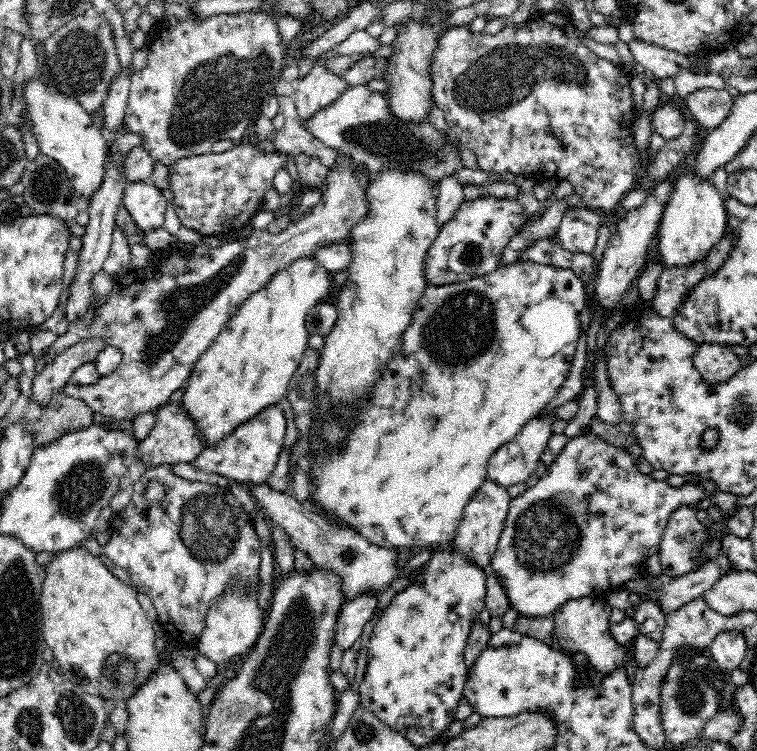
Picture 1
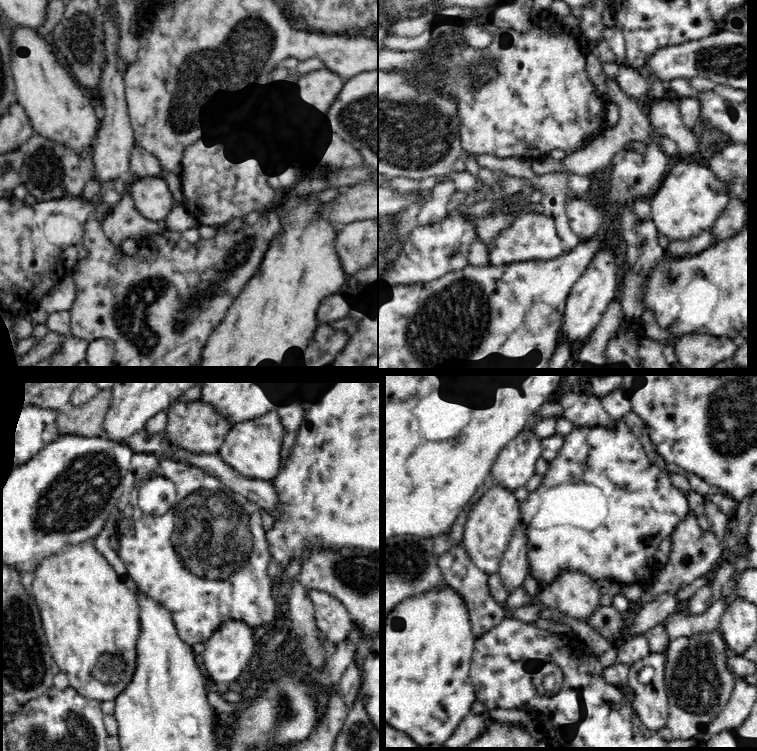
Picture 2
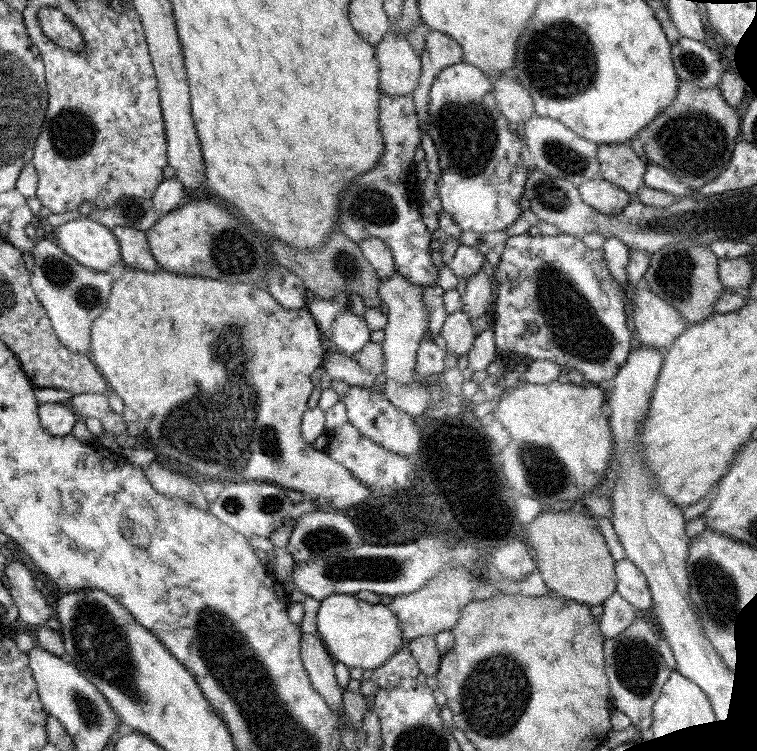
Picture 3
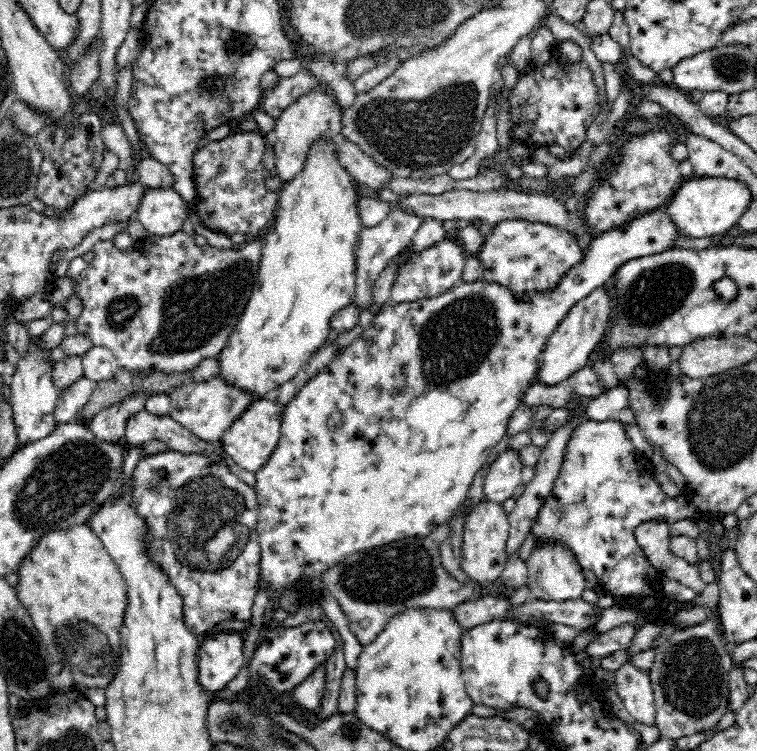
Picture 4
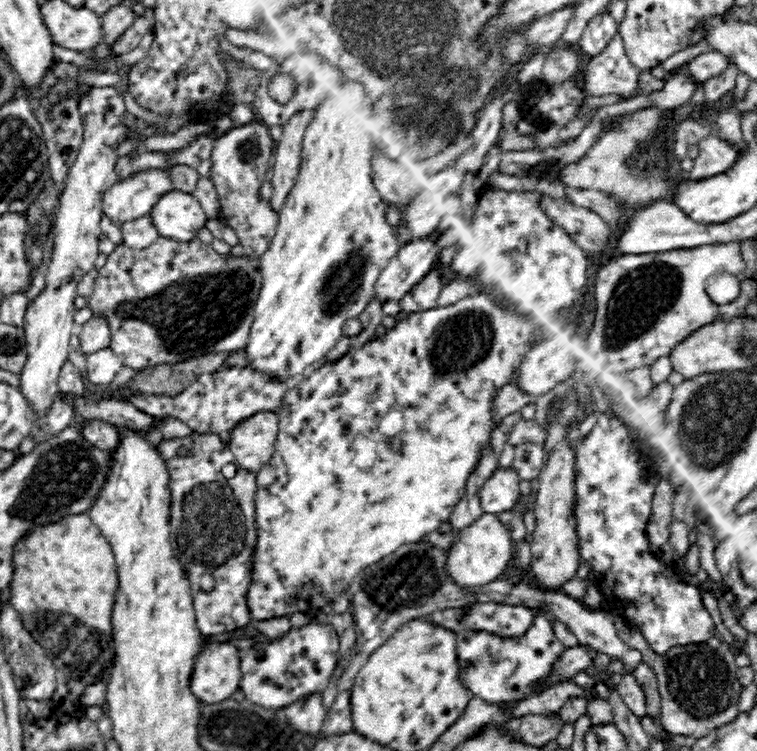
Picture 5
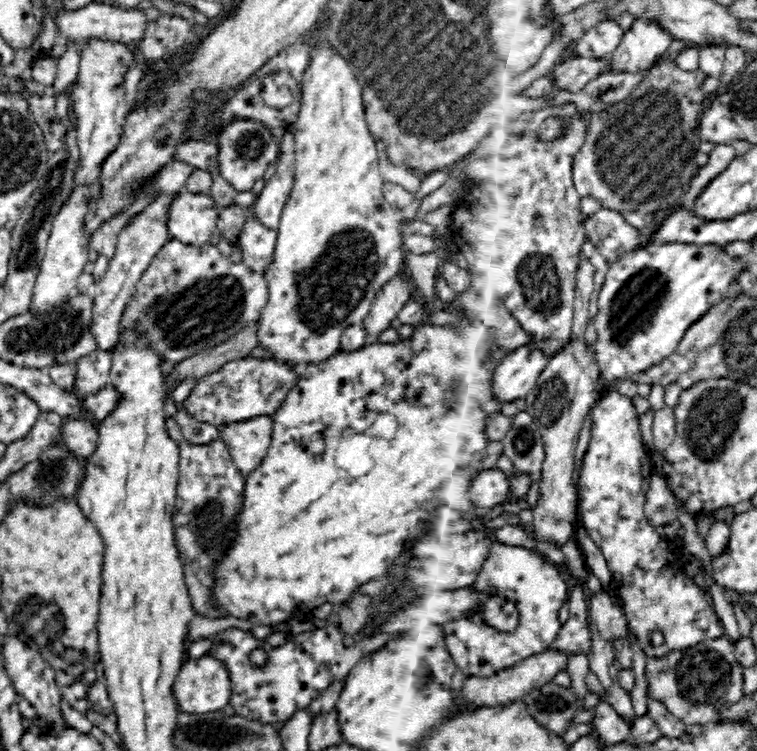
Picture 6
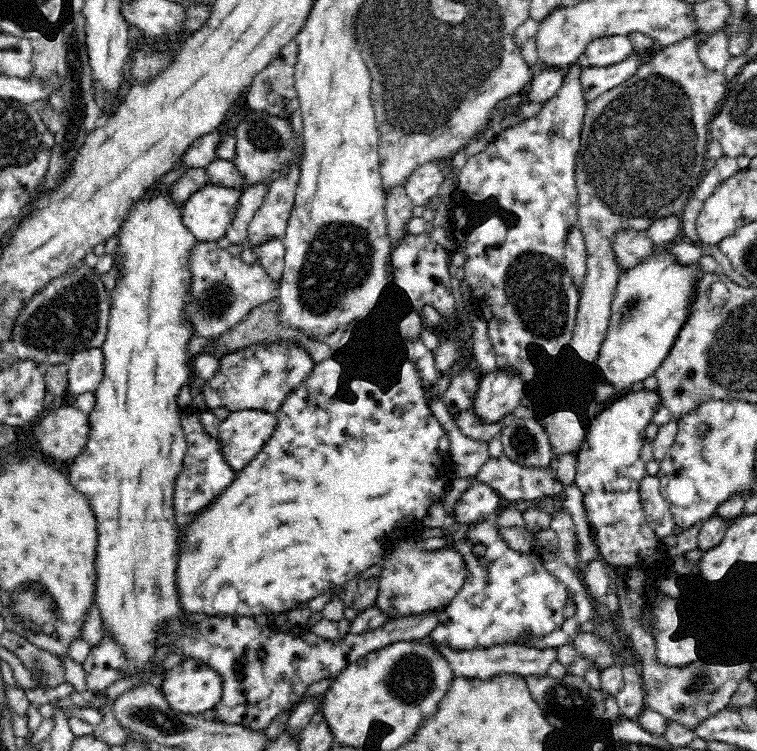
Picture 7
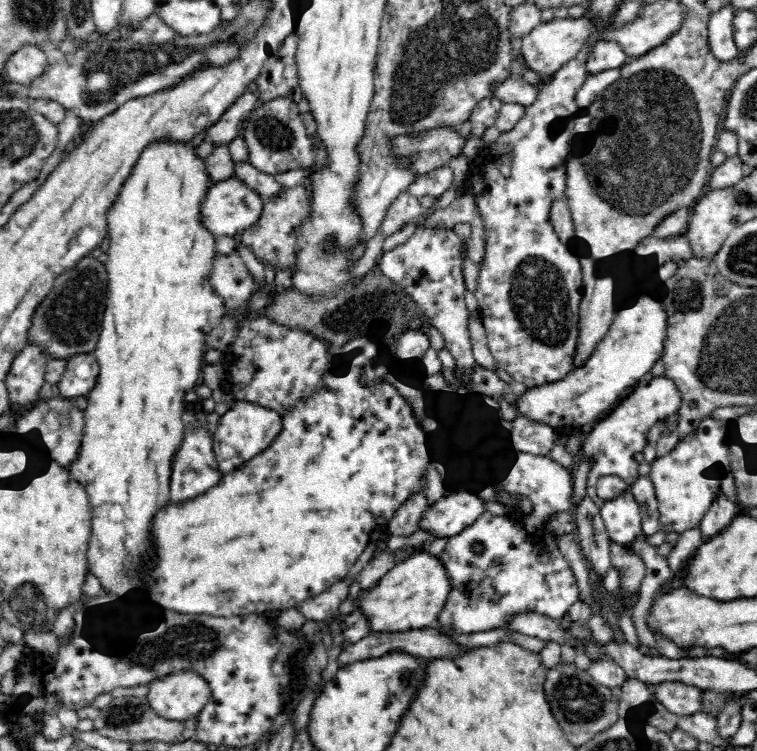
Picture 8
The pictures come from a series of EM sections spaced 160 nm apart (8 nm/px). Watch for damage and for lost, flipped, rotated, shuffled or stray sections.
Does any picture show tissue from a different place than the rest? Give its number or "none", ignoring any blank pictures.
3

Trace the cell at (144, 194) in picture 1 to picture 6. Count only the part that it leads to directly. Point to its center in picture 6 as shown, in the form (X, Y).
(194, 221)

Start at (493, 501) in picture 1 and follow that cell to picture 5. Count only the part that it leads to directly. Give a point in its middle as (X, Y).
(483, 550)

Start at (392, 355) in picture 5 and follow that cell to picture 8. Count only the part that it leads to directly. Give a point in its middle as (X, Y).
(291, 523)

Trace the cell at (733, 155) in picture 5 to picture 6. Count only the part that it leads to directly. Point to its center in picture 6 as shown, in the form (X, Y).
(723, 156)

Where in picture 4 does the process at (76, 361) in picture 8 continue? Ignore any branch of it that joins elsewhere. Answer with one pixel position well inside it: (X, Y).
(100, 364)

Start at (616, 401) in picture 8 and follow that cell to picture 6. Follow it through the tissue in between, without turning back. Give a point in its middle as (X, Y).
(649, 299)

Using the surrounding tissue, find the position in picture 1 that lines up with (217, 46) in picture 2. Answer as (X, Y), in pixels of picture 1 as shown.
(219, 56)

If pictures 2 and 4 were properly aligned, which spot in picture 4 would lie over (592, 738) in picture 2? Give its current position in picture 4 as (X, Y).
(585, 742)

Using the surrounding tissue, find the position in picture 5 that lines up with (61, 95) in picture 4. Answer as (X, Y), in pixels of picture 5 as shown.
(64, 99)

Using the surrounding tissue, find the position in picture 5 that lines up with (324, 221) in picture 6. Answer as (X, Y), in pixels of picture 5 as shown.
(328, 219)

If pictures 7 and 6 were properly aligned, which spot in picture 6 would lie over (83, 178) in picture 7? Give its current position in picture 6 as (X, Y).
(82, 184)

